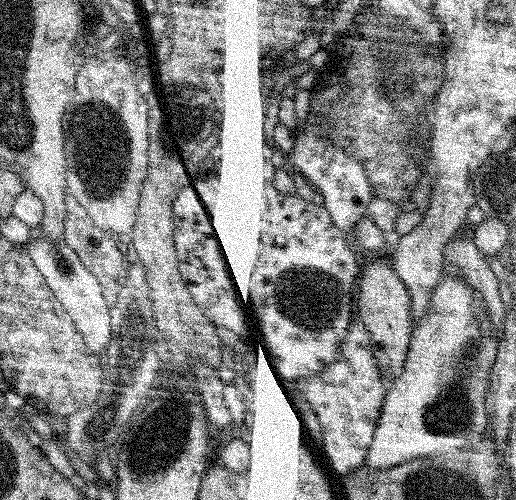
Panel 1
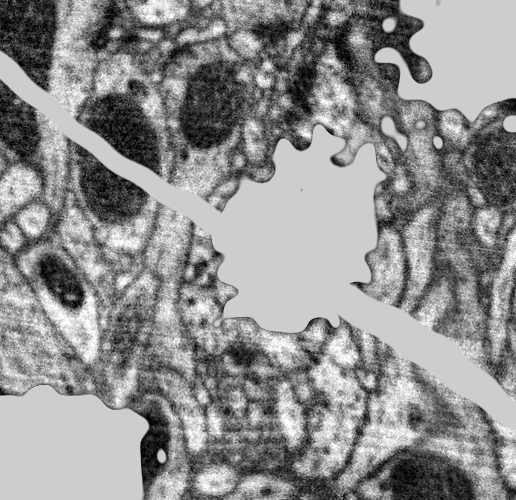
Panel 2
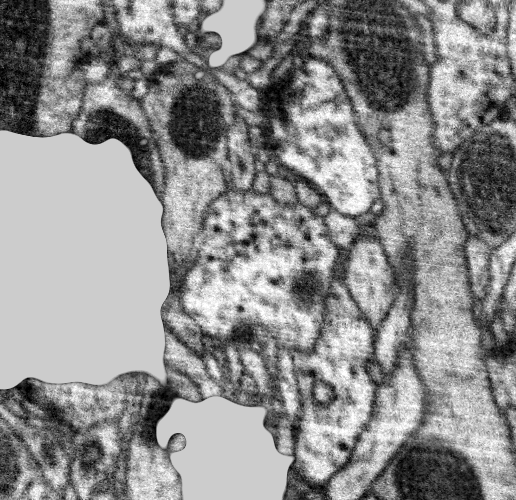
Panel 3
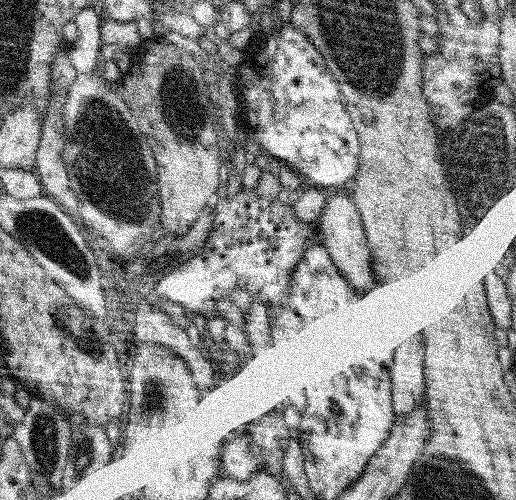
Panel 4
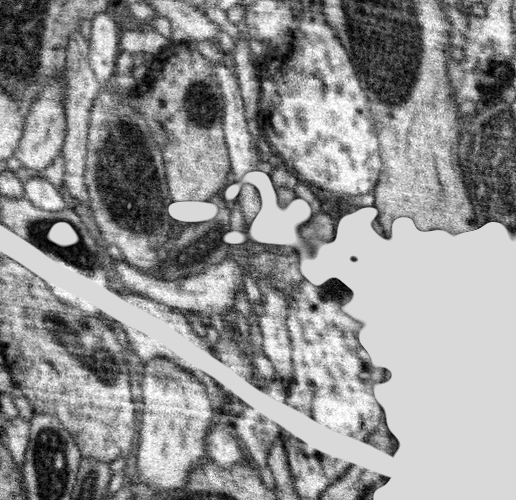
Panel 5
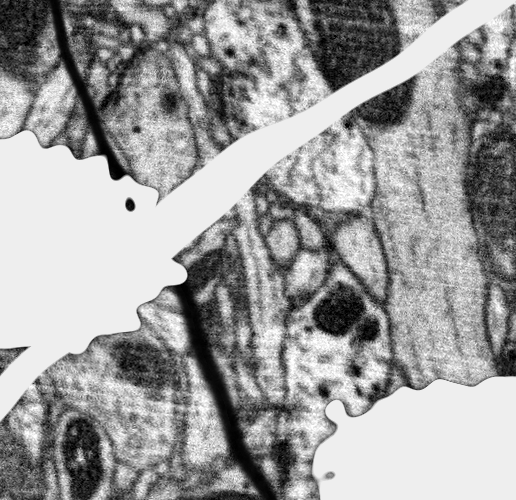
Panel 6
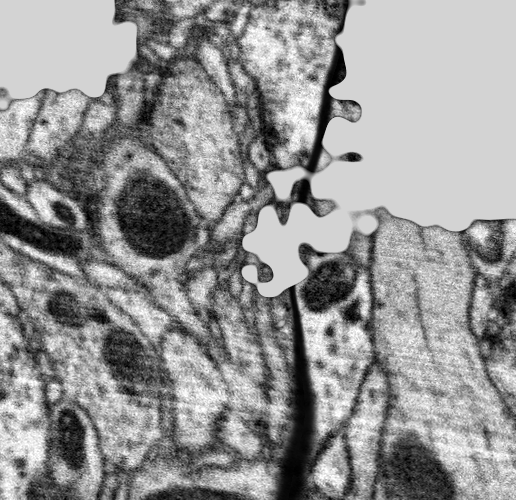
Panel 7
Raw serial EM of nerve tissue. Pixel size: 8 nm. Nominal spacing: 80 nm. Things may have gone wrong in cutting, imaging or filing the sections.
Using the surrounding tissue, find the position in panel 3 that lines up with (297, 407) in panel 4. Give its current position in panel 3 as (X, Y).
(285, 392)

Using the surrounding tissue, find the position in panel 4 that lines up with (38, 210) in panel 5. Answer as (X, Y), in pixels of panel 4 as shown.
(15, 198)

